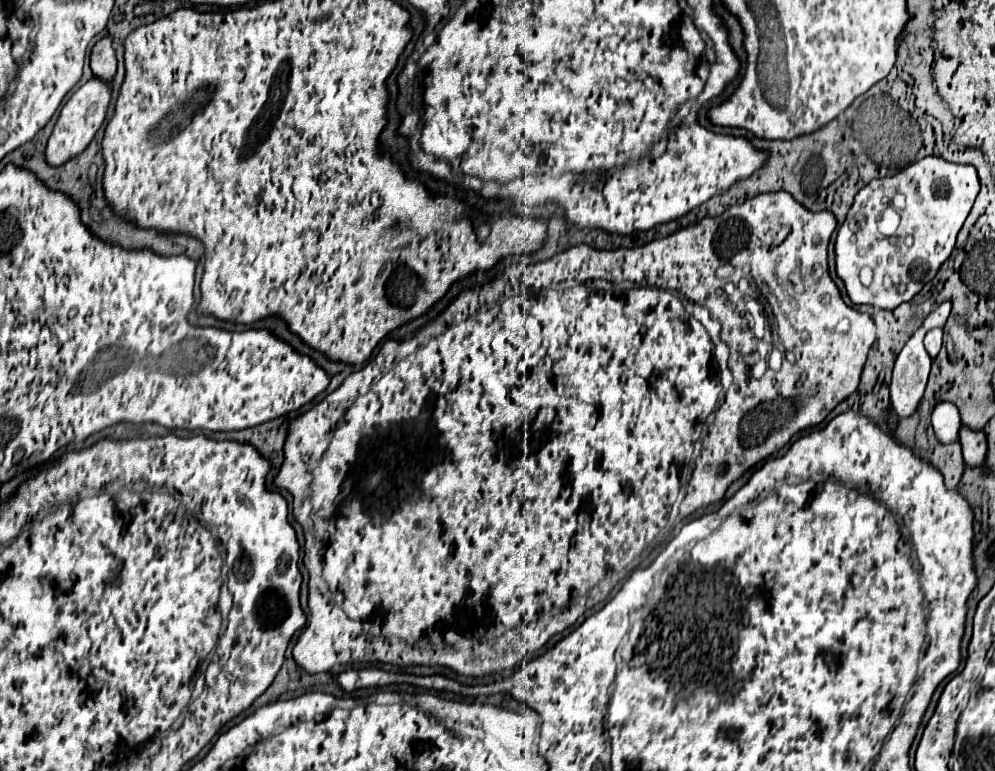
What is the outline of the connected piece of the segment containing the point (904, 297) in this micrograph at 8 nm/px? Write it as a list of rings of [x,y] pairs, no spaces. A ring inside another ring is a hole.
[[[935,155],[901,169],[897,175],[869,181],[855,195],[855,203],[849,209],[835,241],[837,275],[845,281],[851,301],[855,305],[867,303],[881,309],[895,309],[897,305],[913,299],[921,287],[935,277],[941,263],[951,255],[957,233],[963,227],[979,189],[979,177],[973,165],[949,163]],[[901,193],[905,195],[901,223],[895,235],[885,237],[877,227],[879,213],[893,195]],[[957,193],[963,195],[957,197]],[[941,209],[947,209],[943,211],[943,217]],[[933,237],[937,237],[935,245]]]

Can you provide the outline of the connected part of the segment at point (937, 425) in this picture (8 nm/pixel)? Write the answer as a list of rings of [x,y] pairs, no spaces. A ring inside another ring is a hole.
[[[938,403],[931,414],[931,424],[941,443],[949,444],[958,440],[962,422],[959,410],[953,403]]]

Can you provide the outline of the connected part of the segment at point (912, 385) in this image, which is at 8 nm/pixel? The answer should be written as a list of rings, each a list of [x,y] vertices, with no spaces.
[[[923,329],[915,331],[895,361],[891,379],[891,407],[897,417],[911,417],[917,411],[927,385],[931,357],[923,347],[923,335]]]

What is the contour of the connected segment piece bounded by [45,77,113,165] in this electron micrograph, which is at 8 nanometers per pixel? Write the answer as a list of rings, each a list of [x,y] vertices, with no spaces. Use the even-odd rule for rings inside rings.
[[[91,77],[83,87],[79,87],[71,99],[65,103],[65,107],[59,113],[57,125],[49,137],[47,143],[47,163],[51,165],[61,165],[65,161],[69,161],[71,157],[79,155],[95,137],[95,133],[99,131],[99,127],[105,121],[107,115],[107,107],[111,103],[111,91],[113,91],[113,83],[111,81],[103,81],[99,77]]]

